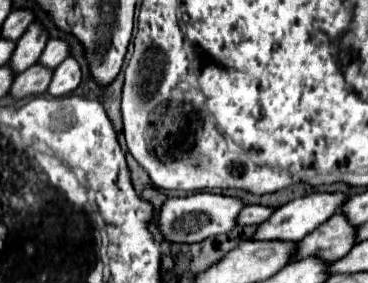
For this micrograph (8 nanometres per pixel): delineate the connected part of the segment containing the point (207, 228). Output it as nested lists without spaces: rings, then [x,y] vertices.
[[[196,192],[184,198],[168,198],[160,212],[160,232],[170,242],[202,242],[216,234],[226,234],[238,226],[238,214],[244,202],[234,196]]]

